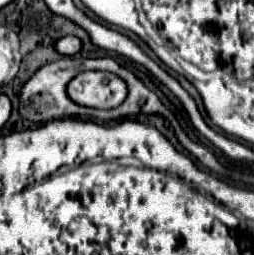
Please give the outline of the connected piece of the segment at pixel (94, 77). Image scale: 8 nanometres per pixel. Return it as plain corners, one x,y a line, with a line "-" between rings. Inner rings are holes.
82,71
66,85
66,93
76,105
114,109
126,99
126,85
108,71

